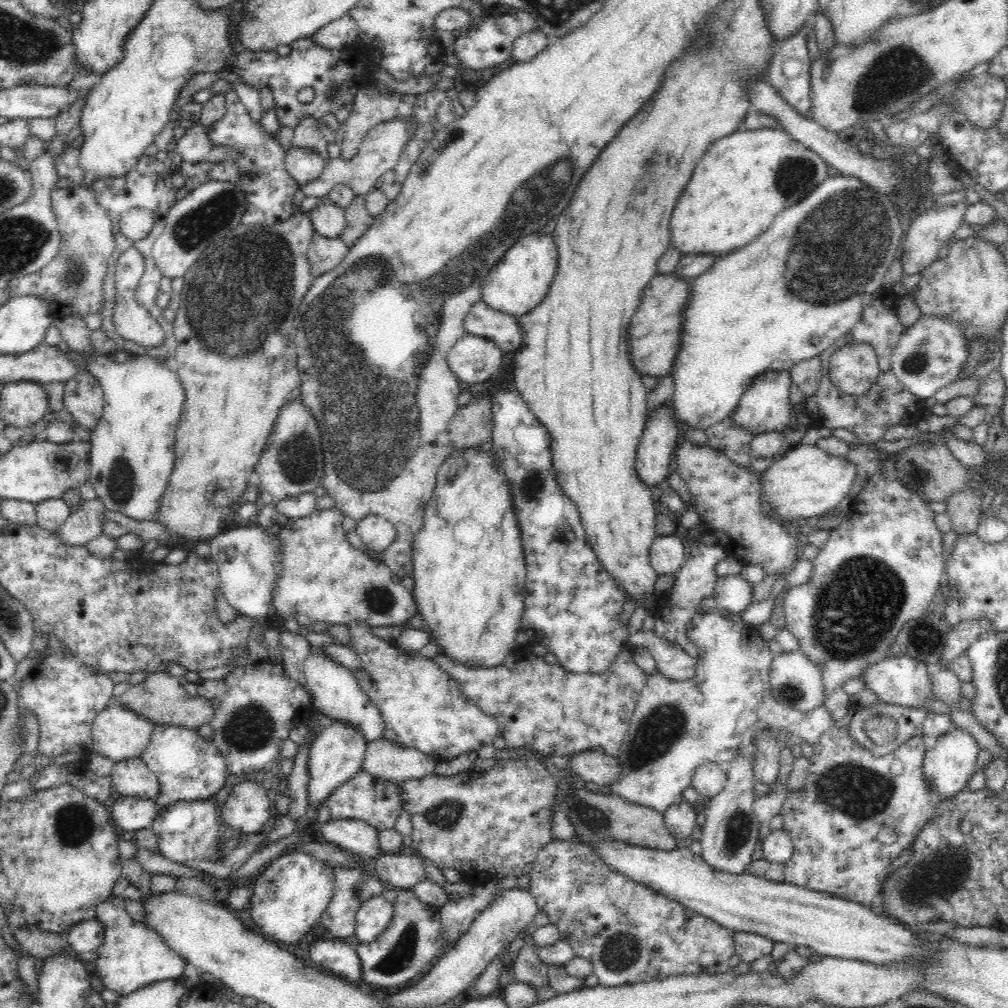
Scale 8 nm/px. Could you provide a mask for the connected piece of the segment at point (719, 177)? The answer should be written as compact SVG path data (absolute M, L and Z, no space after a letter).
M782 129L734 131L712 143L694 168L692 180L672 214L671 244L684 254L713 254L716 257L738 250L760 236L772 224L776 214L810 194L831 172L830 166L818 154L805 148Z

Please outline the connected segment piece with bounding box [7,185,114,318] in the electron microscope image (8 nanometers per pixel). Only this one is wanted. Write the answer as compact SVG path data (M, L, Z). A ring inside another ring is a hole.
M80 186L56 187L51 190L51 207L56 216L60 230L61 243L58 254L50 264L36 272L26 273L24 276L12 277L8 283L11 296L24 296L35 294L38 298L49 303L53 317L78 316L85 317L87 314L98 313L102 306L102 280L105 277L108 258L114 250L114 234L110 218L105 208L98 204L92 190Z

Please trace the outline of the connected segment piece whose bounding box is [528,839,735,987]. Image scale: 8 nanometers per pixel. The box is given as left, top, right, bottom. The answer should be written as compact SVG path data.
M552 839L536 855L532 862L532 872L529 873L529 891L534 896L534 900L539 910L544 910L549 916L550 923L555 924L561 934L561 939L566 941L575 952L575 956L585 958L592 963L592 973L598 978L598 985L607 987L619 987L636 983L648 982L654 979L666 978L676 975L699 975L700 973L718 974L727 973L731 970L730 958L735 954L735 940L732 929L724 928L721 924L714 922L700 913L696 913L679 902L670 900L668 897L656 892L653 888L645 884L636 882L628 878L625 874L612 870L603 860L596 850L582 843L572 840Z

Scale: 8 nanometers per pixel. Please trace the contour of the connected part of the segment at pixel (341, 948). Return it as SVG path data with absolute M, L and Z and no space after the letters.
M331 938L314 942L308 950L308 960L334 972L343 980L357 984L362 978L360 959L347 940Z

